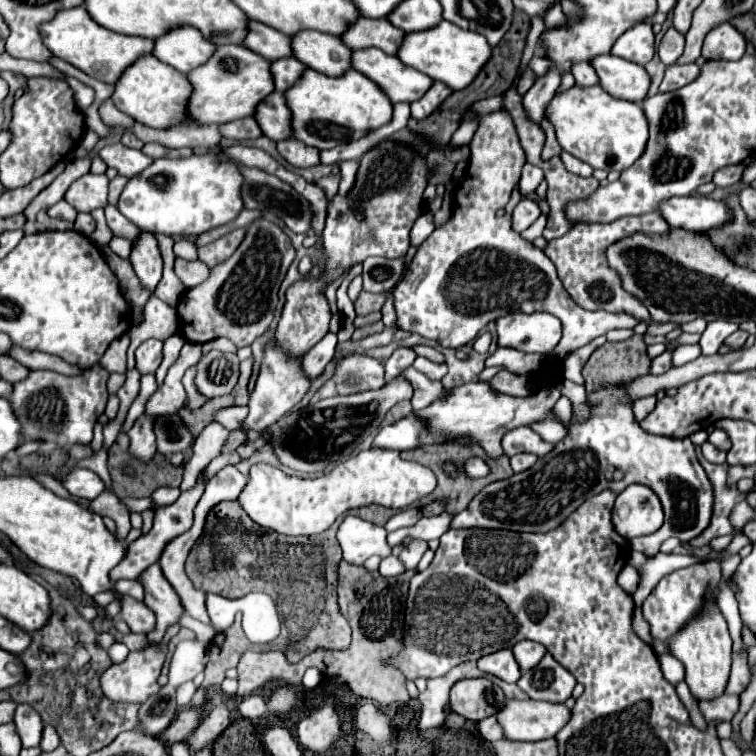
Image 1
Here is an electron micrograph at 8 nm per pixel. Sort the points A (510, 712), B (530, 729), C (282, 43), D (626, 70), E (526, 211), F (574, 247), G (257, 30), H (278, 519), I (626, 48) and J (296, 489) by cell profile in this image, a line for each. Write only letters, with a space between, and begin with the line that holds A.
A B
C G
D
E
F
H J
I

